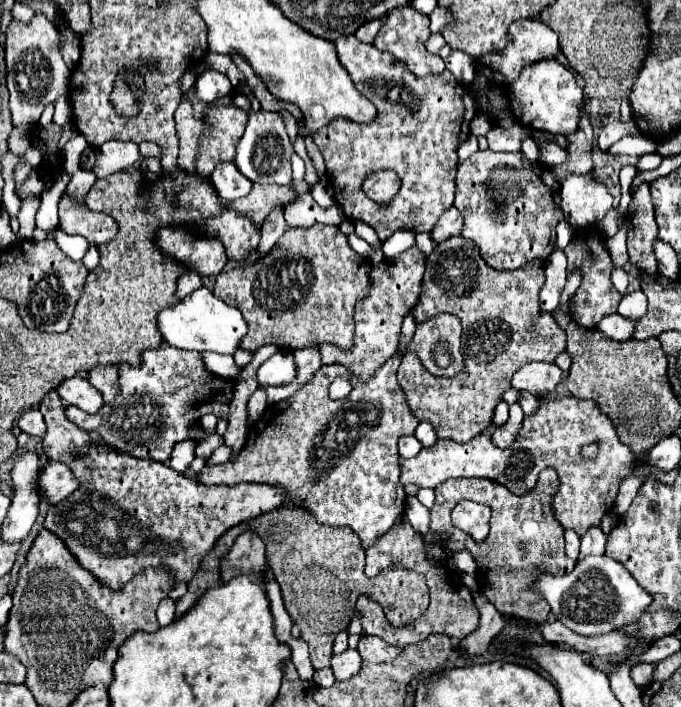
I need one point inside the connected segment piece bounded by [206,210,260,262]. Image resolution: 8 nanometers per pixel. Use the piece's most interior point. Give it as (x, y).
(239, 235)

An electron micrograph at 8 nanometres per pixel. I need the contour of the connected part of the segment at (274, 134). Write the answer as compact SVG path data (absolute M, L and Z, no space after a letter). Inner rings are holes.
M250 110L246 132L236 148L234 164L238 166L238 170L252 182L286 186L292 182L292 166L290 166L292 154L294 154L294 146L288 136L286 122L284 122L282 114L266 112L266 110Z

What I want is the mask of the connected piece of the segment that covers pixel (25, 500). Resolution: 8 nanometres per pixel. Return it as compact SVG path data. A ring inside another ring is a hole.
M22 450L10 472L14 482L12 492L12 506L2 524L2 540L4 542L18 542L28 536L32 524L38 518L40 504L44 500L40 492L40 454L36 450Z

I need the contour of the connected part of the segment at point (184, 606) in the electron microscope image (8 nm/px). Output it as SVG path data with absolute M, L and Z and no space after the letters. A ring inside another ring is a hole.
M192 592L184 594L184 596L178 600L178 604L176 604L176 616L182 616L182 614L196 602L198 596L200 596L200 592L198 592L198 594L192 594Z

